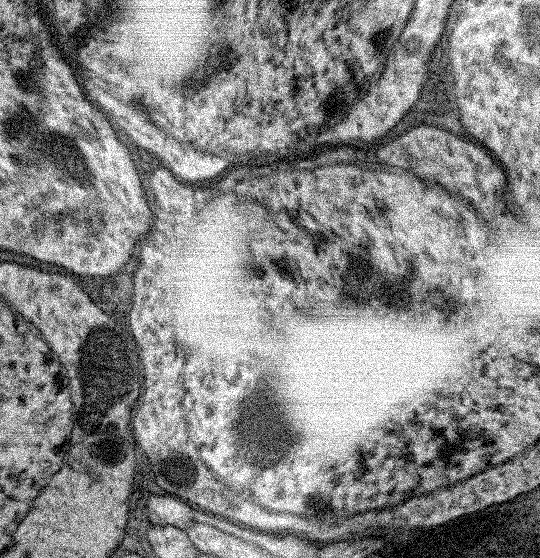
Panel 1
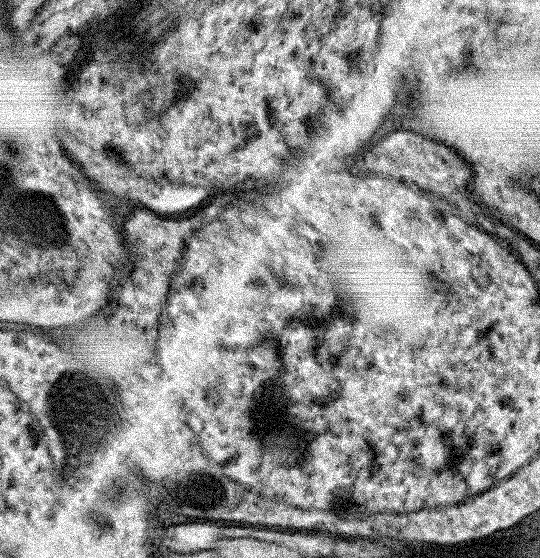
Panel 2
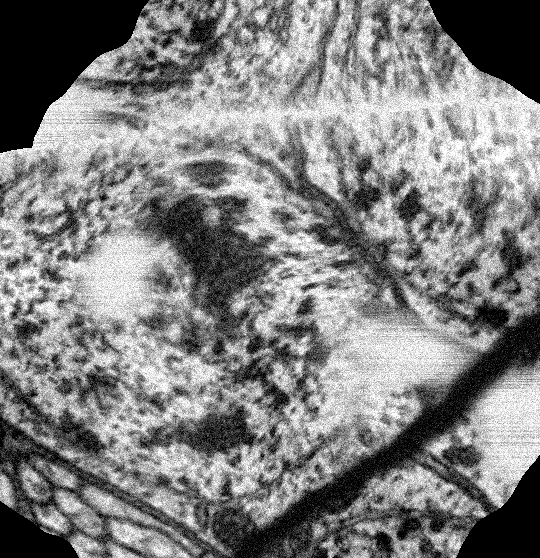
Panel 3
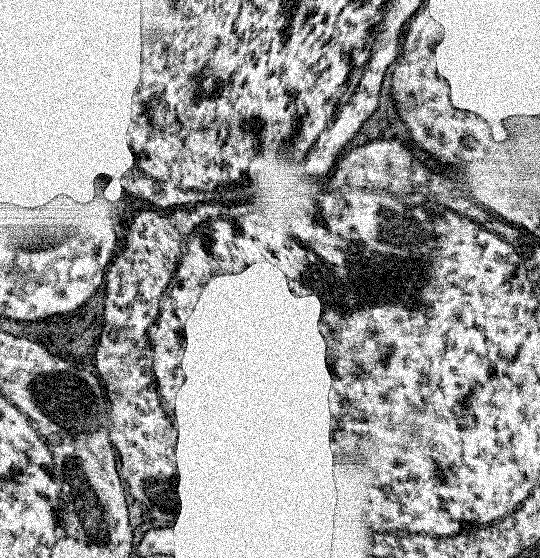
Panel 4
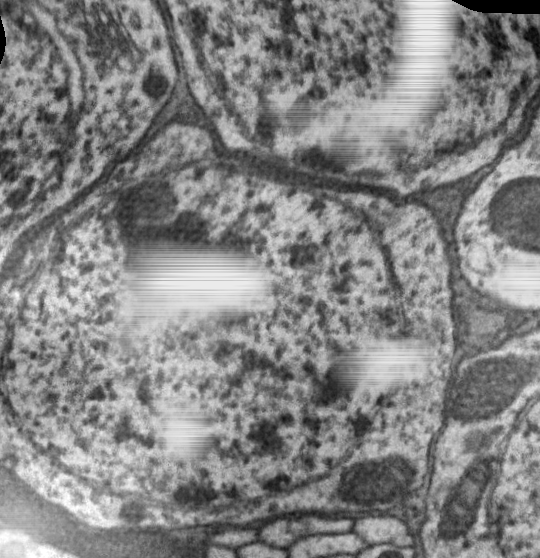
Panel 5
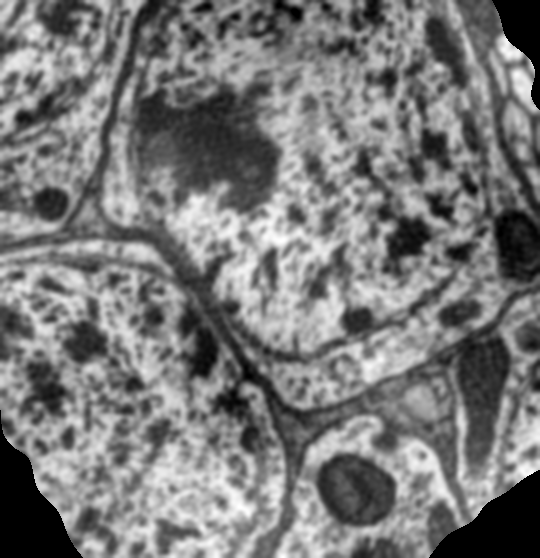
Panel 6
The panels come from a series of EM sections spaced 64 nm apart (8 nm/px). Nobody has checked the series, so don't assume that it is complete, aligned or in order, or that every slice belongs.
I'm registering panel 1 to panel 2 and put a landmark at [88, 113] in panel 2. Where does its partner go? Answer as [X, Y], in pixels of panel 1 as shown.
[116, 66]

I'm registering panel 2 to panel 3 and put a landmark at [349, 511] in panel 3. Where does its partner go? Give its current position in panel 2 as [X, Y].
[40, 416]

